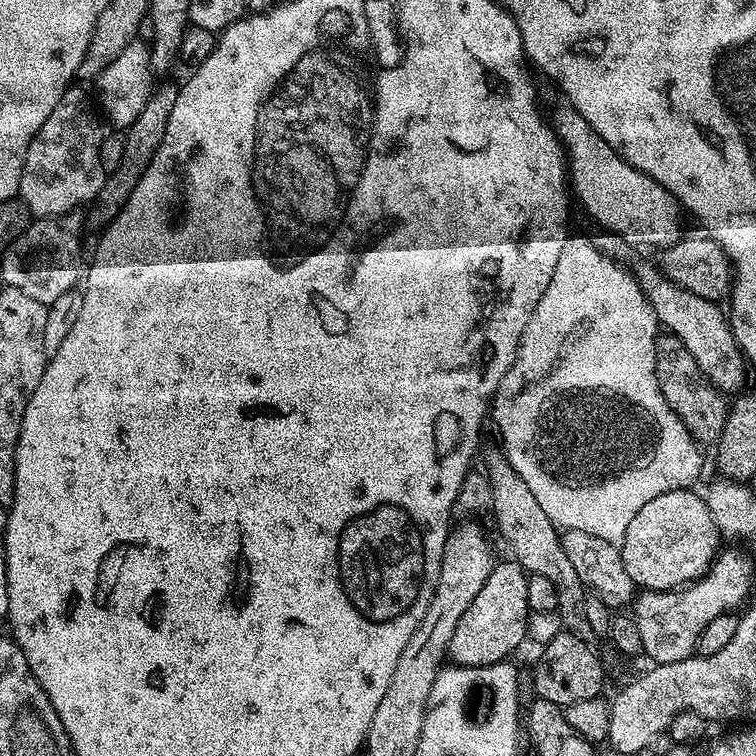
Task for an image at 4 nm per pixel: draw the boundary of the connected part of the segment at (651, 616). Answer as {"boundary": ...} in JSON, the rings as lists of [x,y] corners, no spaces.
{"boundary":[[[727,548],[717,552],[712,567],[691,584],[667,592],[644,590],[635,597],[634,619],[638,635],[642,638],[643,655],[649,656],[653,665],[682,662],[693,655],[696,639],[702,630],[719,615],[735,613],[749,599],[747,596],[752,588],[752,564],[742,553]]]}

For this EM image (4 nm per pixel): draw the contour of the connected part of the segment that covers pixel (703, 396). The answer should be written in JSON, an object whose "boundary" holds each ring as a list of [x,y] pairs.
{"boundary":[[[671,334],[657,339],[655,376],[658,378],[659,392],[667,402],[668,408],[679,417],[693,440],[701,445],[715,445],[725,428],[725,418],[728,413],[727,399],[719,389],[709,383],[690,352]]]}

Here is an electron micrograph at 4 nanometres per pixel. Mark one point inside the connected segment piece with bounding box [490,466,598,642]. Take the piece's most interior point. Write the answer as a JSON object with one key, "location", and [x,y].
{"location":[536,543]}

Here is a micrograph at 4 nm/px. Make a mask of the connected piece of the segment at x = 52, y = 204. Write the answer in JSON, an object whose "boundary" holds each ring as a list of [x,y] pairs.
{"boundary":[[[79,86],[65,90],[58,106],[50,113],[50,118],[42,122],[42,130],[34,134],[30,146],[26,150],[26,162],[22,166],[22,182],[18,193],[19,199],[24,201],[29,212],[36,218],[51,218],[65,216],[67,212],[75,212],[80,204],[91,205],[102,190],[106,175],[100,161],[100,147],[104,141],[105,129],[100,129],[100,120],[97,109],[88,101],[88,96]]]}

